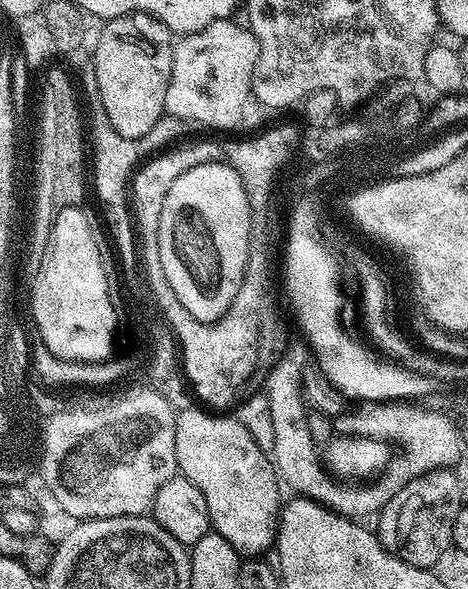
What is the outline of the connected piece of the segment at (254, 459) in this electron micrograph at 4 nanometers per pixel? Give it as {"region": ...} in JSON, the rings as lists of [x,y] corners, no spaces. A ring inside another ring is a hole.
{"region":[[[203,410],[199,414],[186,414],[181,417],[181,422],[175,426],[177,467],[180,475],[195,482],[203,498],[207,498],[212,531],[227,538],[227,542],[231,542],[231,546],[235,546],[237,552],[253,558],[258,554],[265,554],[268,548],[270,551],[274,547],[283,507],[282,485],[279,483],[278,473],[270,457],[263,450],[259,450],[259,446],[255,446],[255,438],[251,438],[251,434],[247,434],[247,430],[243,430],[243,426],[235,418],[229,417],[228,420],[223,415],[225,414],[214,414],[212,411]]]}

